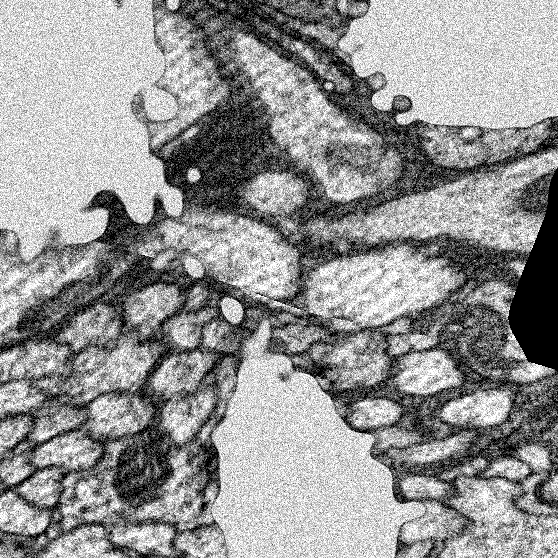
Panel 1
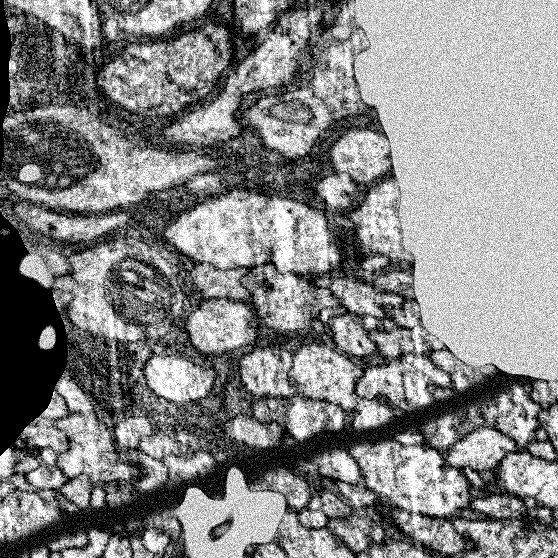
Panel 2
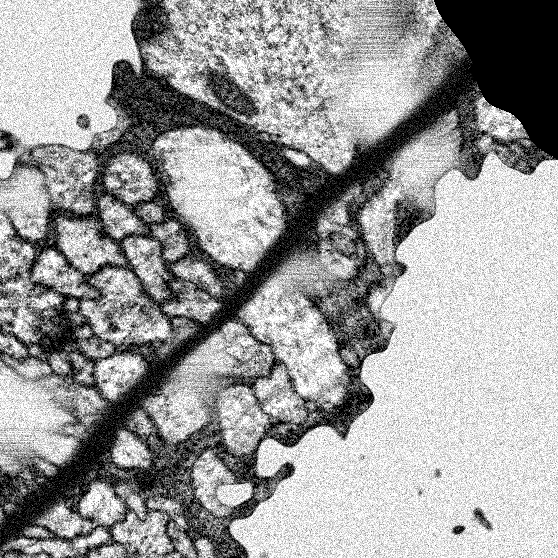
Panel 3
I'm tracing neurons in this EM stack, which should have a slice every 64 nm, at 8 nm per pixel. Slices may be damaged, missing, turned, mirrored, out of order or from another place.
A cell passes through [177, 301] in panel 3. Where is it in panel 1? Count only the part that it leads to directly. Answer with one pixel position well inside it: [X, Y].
[299, 340]

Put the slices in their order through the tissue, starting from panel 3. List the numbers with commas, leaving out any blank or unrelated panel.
3, 2, 1

